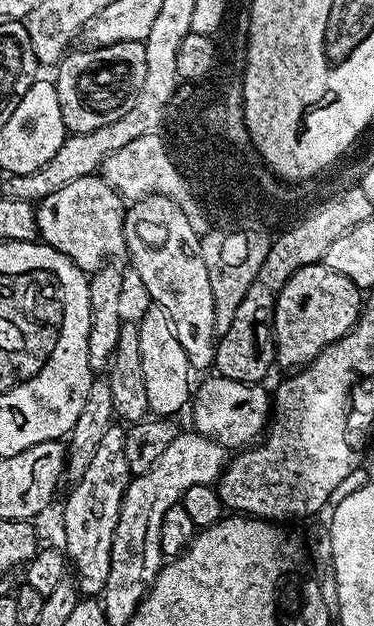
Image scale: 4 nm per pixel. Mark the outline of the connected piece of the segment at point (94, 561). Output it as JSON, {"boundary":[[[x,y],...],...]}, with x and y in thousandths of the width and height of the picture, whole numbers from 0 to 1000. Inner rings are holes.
{"boundary":[[[299,676],[291,688],[281,688],[238,746],[227,746],[227,759],[198,770],[190,789],[168,807],[166,869],[195,911],[201,936],[225,955],[262,955],[281,931],[291,931],[291,899],[302,899],[302,855],[313,848],[329,792],[350,764],[345,738],[334,733],[332,681]]]}

